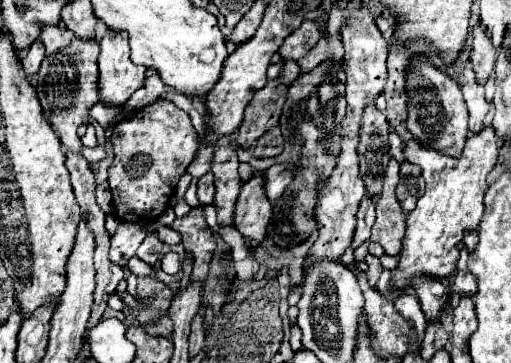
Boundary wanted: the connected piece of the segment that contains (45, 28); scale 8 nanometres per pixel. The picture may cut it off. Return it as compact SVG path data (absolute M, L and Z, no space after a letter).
M42 25L42 33L40 33L40 41L46 47L46 55L52 55L64 47L70 45L74 33L70 33L66 27L58 27L58 25Z

